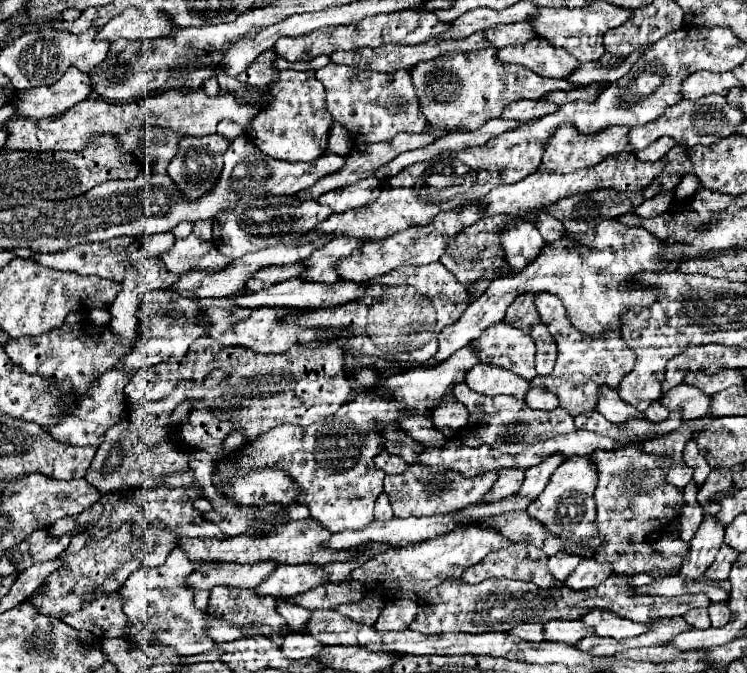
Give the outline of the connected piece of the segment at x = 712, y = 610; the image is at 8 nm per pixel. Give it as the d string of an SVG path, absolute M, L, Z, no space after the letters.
M711 603L711 607L709 607L709 617L711 617L713 627L723 627L723 625L729 623L731 611L729 611L727 603Z

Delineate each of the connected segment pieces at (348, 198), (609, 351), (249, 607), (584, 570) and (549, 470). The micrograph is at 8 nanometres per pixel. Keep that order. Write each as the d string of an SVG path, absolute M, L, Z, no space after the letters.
M371 175L367 179L357 181L355 185L323 193L317 201L331 207L333 213L343 213L343 211L373 203L379 197L379 191L381 191L381 181Z
M535 295L535 307L539 311L541 321L547 325L549 333L557 341L557 363L549 377L535 377L531 381L531 387L545 385L549 391L559 395L559 405L569 411L573 417L583 415L587 411L595 411L595 401L599 397L599 389L603 385L619 389L619 383L623 375L629 375L635 367L635 353L629 349L629 345L623 341L621 331L619 335L603 335L603 337L591 337L575 331L571 327L571 321L567 319L563 303L555 299L553 295Z
M211 589L207 615L219 615L219 619L239 623L239 627L255 627L251 635L265 635L271 641L285 637L289 631L283 617L275 611L275 599L259 597L253 593L253 589Z
M581 559L581 563L575 567L575 571L565 579L565 587L573 591L585 591L591 587L597 587L611 575L609 565L601 565L595 559Z
M551 455L541 465L535 465L529 471L525 471L525 481L519 489L519 497L527 497L531 501L539 497L539 493L545 489L545 485L549 483L549 477L559 467L559 463L563 463L563 459L559 455Z

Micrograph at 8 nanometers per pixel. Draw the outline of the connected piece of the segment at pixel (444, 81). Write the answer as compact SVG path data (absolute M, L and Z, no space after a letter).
M483 47L471 53L453 51L451 55L441 55L439 59L423 61L413 67L419 109L429 125L447 133L457 129L475 131L489 119L499 117L505 105L517 99L543 99L549 91L571 91L577 87L565 79L543 79L533 71L527 71L527 67L501 63L495 53L495 47Z

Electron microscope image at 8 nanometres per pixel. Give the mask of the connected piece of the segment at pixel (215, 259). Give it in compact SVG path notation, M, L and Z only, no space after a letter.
M193 233L185 239L175 239L175 245L159 259L173 275L183 275L187 271L223 271L223 267L233 263L233 259L221 255L217 247Z

